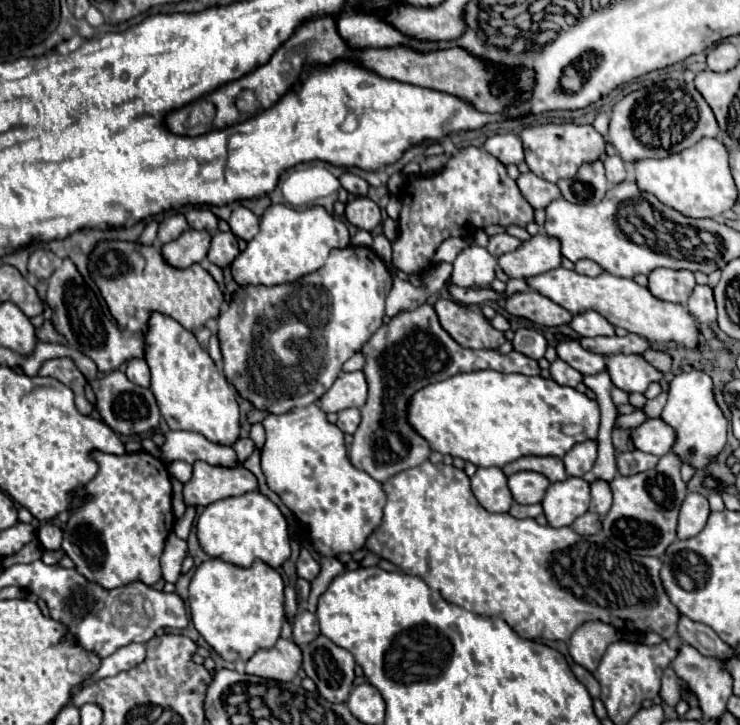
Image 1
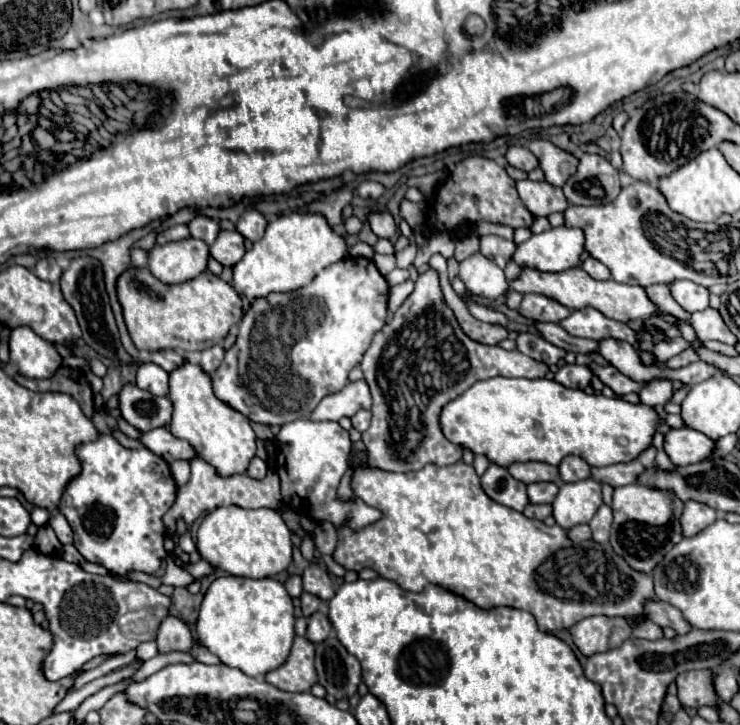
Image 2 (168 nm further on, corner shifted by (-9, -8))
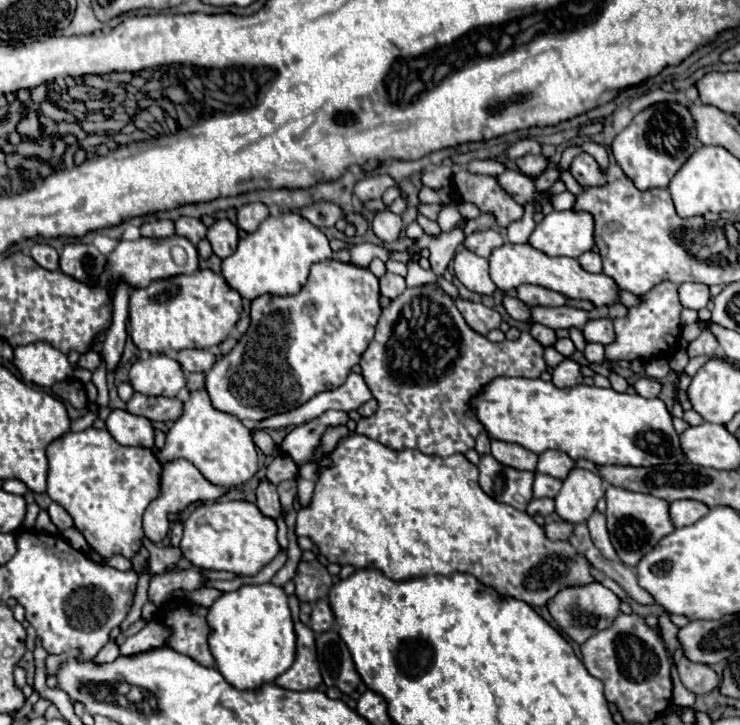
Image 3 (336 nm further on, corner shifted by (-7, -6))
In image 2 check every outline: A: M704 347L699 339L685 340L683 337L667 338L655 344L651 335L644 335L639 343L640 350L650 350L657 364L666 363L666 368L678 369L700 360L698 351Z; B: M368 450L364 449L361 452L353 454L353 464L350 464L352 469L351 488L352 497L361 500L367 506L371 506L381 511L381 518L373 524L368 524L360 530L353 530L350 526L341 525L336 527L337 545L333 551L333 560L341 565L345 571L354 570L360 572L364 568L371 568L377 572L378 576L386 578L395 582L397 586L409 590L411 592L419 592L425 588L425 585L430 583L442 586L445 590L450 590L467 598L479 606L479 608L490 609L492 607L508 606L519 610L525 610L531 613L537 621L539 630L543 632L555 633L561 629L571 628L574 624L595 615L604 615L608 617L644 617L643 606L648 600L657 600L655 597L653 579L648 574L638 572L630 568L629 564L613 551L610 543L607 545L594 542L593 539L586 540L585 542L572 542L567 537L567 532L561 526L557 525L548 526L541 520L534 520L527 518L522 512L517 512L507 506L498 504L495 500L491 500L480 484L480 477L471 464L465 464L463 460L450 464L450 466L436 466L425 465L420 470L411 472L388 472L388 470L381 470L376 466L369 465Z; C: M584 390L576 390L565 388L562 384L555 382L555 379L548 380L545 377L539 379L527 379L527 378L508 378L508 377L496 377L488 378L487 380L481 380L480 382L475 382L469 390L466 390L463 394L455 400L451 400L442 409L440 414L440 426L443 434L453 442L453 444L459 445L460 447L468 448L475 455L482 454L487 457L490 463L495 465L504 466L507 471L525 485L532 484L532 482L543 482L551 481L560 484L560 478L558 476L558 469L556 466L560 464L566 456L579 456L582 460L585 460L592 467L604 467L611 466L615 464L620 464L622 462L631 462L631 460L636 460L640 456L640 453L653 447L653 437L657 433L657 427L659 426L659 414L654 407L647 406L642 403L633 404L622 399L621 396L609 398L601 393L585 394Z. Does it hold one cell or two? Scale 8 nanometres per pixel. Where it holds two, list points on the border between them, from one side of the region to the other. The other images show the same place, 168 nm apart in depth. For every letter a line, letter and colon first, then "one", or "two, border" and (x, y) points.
A: two, border (691, 340), (688, 347), (670, 357), (666, 362)
B: one
C: two, border (506, 467), (513, 461), (529, 460), (545, 461), (555, 467)

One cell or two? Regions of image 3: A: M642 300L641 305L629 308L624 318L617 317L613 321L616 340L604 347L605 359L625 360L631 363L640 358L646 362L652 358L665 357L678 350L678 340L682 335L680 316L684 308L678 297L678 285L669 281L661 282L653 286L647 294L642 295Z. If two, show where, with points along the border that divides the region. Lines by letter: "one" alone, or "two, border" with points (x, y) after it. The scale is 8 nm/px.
A: one

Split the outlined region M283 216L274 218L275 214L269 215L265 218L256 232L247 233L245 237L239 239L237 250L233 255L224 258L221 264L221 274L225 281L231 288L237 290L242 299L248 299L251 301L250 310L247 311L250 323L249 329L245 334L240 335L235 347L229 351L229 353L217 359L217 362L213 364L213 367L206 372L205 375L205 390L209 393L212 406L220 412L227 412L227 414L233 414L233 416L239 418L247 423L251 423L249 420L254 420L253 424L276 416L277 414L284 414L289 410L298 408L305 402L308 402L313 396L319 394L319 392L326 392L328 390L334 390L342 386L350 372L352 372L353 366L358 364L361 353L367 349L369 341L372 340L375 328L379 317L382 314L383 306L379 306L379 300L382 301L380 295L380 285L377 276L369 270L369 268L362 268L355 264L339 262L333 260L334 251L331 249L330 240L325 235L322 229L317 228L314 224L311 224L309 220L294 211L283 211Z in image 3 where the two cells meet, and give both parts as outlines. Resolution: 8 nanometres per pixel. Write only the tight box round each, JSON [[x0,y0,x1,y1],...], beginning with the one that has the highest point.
[[221,211,334,301],[204,259,383,425]]

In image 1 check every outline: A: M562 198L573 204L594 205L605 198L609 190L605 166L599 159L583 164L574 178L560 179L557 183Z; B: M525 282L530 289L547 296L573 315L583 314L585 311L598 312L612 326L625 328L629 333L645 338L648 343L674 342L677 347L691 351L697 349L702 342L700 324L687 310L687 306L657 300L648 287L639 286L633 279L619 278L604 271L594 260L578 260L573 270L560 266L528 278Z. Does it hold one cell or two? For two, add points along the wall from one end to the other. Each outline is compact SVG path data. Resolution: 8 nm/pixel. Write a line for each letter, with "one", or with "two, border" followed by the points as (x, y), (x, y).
A: one
B: two, border (573, 270), (591, 277), (604, 271)

